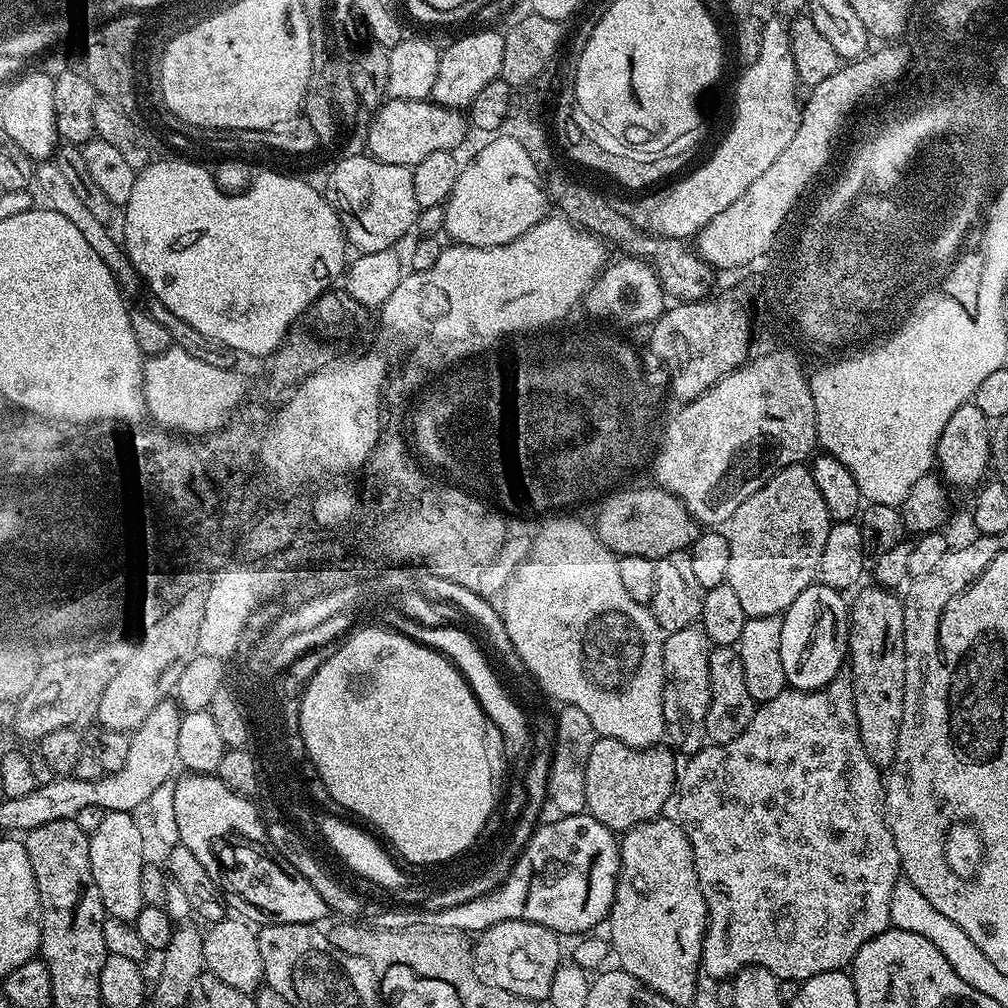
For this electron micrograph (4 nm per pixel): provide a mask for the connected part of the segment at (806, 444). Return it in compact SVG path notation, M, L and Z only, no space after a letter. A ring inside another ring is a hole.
M780 346L777 352L768 352L765 356L749 359L732 372L726 373L720 381L708 388L697 400L689 400L663 425L662 435L659 438L659 448L650 460L650 468L654 472L655 483L659 487L664 488L670 494L674 494L686 506L686 510L694 517L694 519L704 526L724 526L727 525L728 519L734 514L734 510L738 510L738 506L742 506L742 502L746 502L746 498L750 498L750 494L754 494L766 481L778 474L778 470L782 470L791 464L804 464L805 461L813 455L812 447L817 447L816 438L816 411L814 410L814 398L812 391L808 385L809 377L806 375L803 366L795 351L788 346Z

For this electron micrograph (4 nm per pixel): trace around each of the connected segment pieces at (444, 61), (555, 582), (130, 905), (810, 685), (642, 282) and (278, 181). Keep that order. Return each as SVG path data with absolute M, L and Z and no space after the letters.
M500 30L472 32L469 36L458 37L448 49L445 47L440 53L438 78L434 81L434 90L430 97L432 103L466 110L482 89L490 86L490 82L501 79L504 35Z
M552 516L548 519L550 520L546 521L544 524L542 522L541 526L537 529L534 543L532 545L532 550L529 556L519 565L517 573L514 576L510 577L508 584L505 586L504 590L502 591L502 595L498 600L498 609L500 611L501 618L504 619L506 631L513 643L514 650L517 652L518 658L521 659L523 671L528 671L529 674L532 675L534 679L536 679L537 686L540 687L546 695L553 696L554 699L560 700L559 703L561 705L569 704L570 706L578 706L578 710L584 711L585 714L590 718L590 722L594 726L597 737L605 736L606 738L614 738L618 742L626 742L626 746L630 746L631 748L657 747L657 745L659 745L666 736L664 730L664 714L662 710L662 696L664 694L664 638L666 634L658 626L658 622L654 618L651 607L646 604L639 604L638 602L634 602L634 598L630 598L630 590L626 590L625 587L622 586L622 577L619 575L618 571L618 558L615 553L609 551L605 544L601 542L601 540L597 538L596 535L592 534L590 530L582 528L582 526L579 526L578 524L573 524L572 521L562 520L559 518L559 516Z
M105 812L98 830L90 833L90 870L98 886L105 913L114 920L134 922L145 907L142 894L144 857L144 832L137 817L131 812Z
M813 582L792 605L783 612L782 622L782 670L786 670L789 685L803 692L813 692L825 686L845 667L848 654L848 621L850 604L845 593L819 582Z
M620 258L620 261L609 263L604 271L596 277L588 289L583 301L585 308L592 316L600 320L609 320L612 324L625 324L632 328L635 324L651 325L666 308L664 288L660 278L649 261L643 259Z
M161 158L156 163L139 169L134 182L134 191L130 193L130 202L123 205L122 212L124 212L122 245L130 262L137 268L147 291L150 290L149 293L153 297L160 299L168 310L172 310L174 314L182 318L183 322L188 322L199 333L217 339L226 346L236 344L235 348L239 348L242 353L253 358L272 356L279 345L284 342L289 328L324 292L329 291L346 271L344 228L340 224L339 214L328 203L327 195L321 189L319 192L318 189L311 188L306 181L299 180L296 176L283 176L282 173L274 172L274 170L264 170L264 180L260 180L260 184L256 184L256 188L252 188L252 196L242 194L240 200L224 200L224 196L216 196L216 188L212 188L212 184L208 184L208 176L204 176L204 172L200 172L200 168L188 168L187 158L178 158L178 160Z

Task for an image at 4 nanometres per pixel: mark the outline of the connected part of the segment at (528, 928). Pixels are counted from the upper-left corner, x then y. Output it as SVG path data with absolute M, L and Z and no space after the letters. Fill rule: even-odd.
M507 920L498 922L479 933L474 940L474 963L476 972L496 988L506 990L533 1002L547 1001L554 974L562 962L561 937L554 930L538 922Z

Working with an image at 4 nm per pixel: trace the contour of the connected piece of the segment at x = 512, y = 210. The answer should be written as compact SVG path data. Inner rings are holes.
M503 134L489 140L469 164L461 167L458 182L448 196L443 231L449 232L457 244L479 248L509 244L549 215L545 181L526 146Z

